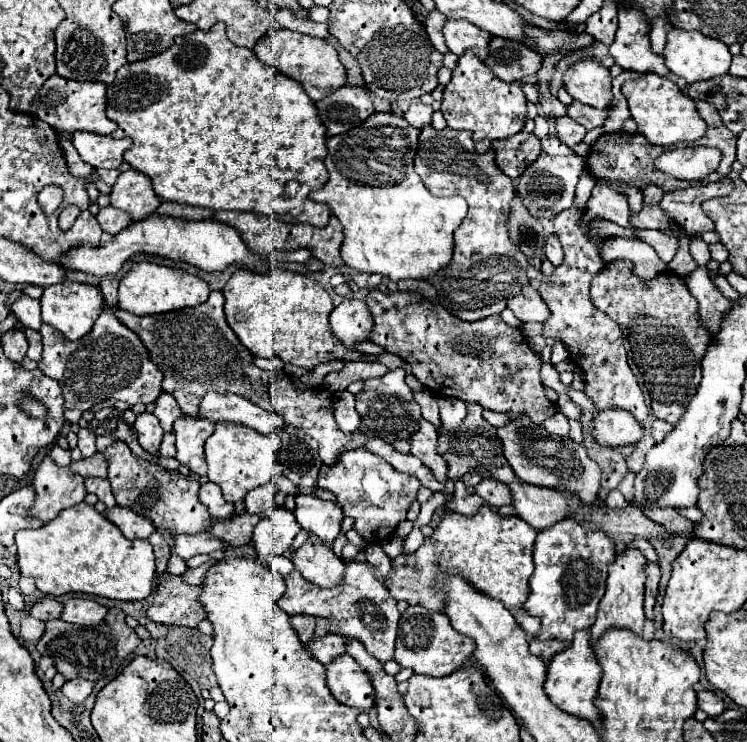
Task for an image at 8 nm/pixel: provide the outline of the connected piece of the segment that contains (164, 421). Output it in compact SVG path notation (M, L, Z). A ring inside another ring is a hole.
M163 392L163 394L157 398L157 402L155 402L155 416L157 416L159 422L161 422L161 428L163 428L165 432L171 432L171 430L173 430L173 422L175 422L177 418L185 416L185 414L181 412L181 408L177 406L177 402L175 402L173 396L167 394L167 392Z

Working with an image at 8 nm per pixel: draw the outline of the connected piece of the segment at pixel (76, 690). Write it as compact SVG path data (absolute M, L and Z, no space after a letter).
M75 678L75 680L67 680L67 682L63 684L61 690L63 690L63 694L65 694L71 702L81 704L81 702L91 694L91 690L93 690L93 682Z

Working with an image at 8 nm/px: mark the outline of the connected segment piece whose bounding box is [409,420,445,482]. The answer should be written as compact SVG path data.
M423 420L421 428L411 436L409 444L411 444L411 454L421 458L425 462L425 466L429 466L435 472L435 476L445 482L445 476L441 476L441 466L445 466L445 462L435 452L435 448L437 448L437 430L435 430L435 426L431 422Z

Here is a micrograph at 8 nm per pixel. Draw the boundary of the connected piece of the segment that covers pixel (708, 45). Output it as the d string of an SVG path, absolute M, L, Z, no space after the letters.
M671 28L667 32L667 44L665 44L663 56L665 56L667 68L673 74L685 78L689 84L699 82L699 80L711 80L713 76L721 76L729 70L729 64L731 64L729 48L721 44L721 40L713 40L713 38L703 36L701 32L687 32L679 28Z

